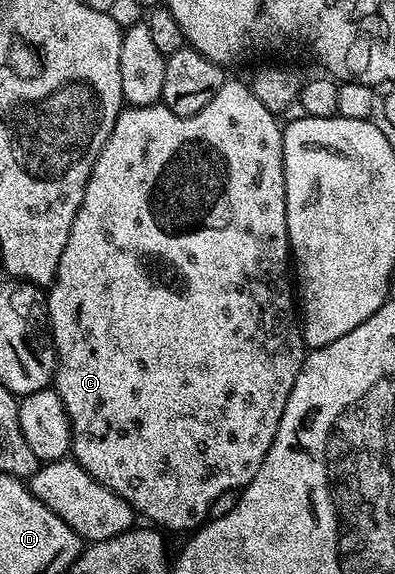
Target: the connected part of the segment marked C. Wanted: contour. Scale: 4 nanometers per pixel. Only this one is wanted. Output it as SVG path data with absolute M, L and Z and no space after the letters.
M227 81L220 89L220 93L216 93L216 97L212 97L212 101L208 101L208 105L204 105L204 109L200 109L200 113L196 113L192 117L180 117L176 113L172 113L172 109L161 105L152 107L127 106L116 117L116 125L104 145L100 157L96 157L96 165L92 169L90 180L84 189L84 201L80 205L80 209L76 213L76 221L72 221L72 229L68 233L68 245L64 245L64 253L60 253L60 265L56 269L56 277L48 288L46 314L48 316L48 330L52 336L56 356L52 387L53 390L57 391L60 401L66 406L66 412L70 418L72 457L93 479L100 481L100 485L104 485L108 489L112 489L112 493L124 497L124 501L128 501L128 505L135 513L141 518L142 515L146 518L143 520L149 521L155 528L165 529L167 532L186 531L185 533L190 533L203 526L210 515L212 501L216 501L216 497L220 497L220 493L238 491L247 487L252 481L252 477L256 477L256 473L260 473L260 465L264 465L264 457L276 437L280 417L284 417L284 405L288 405L292 385L296 385L296 377L302 368L304 344L300 319L296 314L296 291L292 286L292 259L288 229L286 228L282 127L274 119L277 119L275 112L264 109L264 105L260 105L256 93L252 93L245 82L234 83L234 81Z

